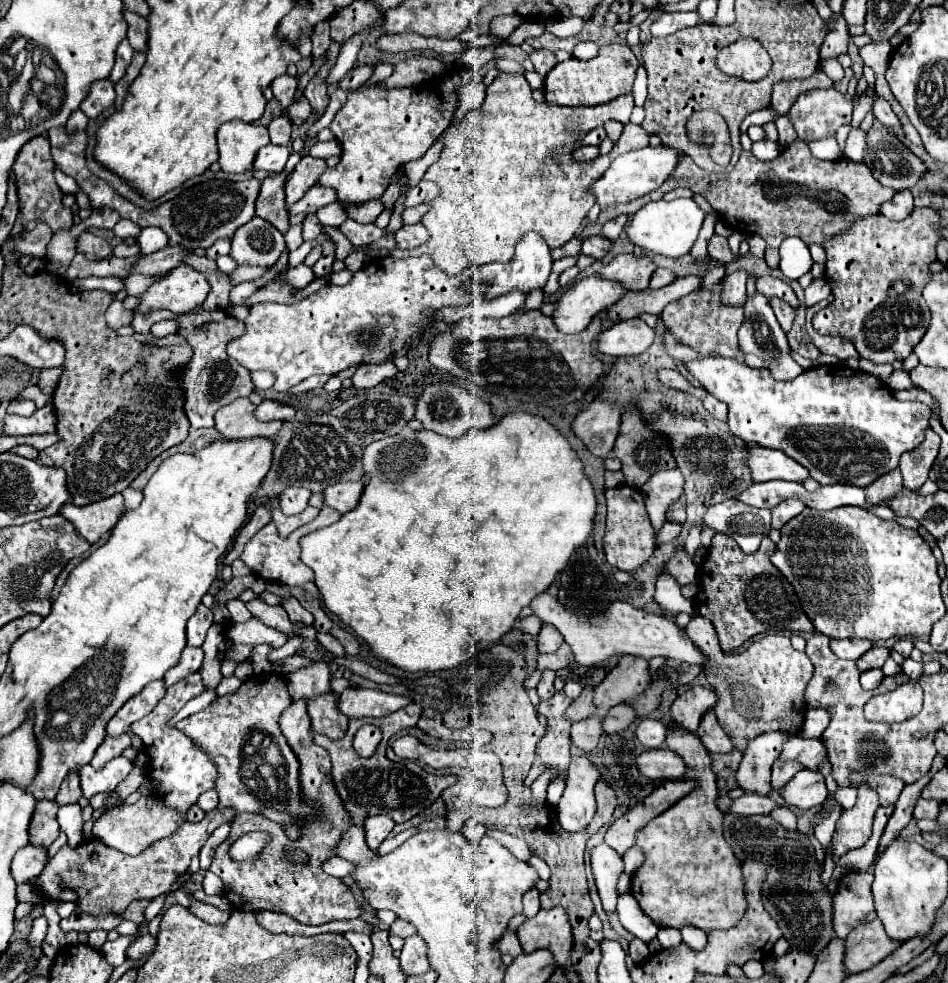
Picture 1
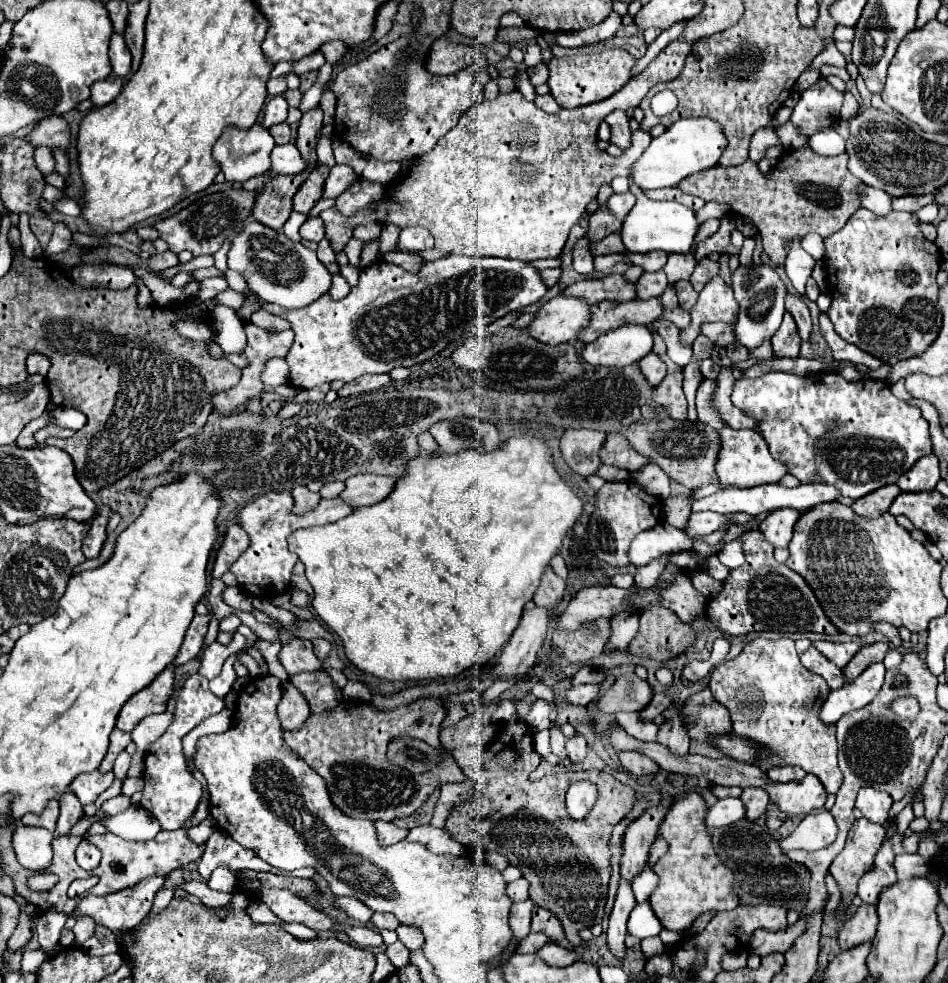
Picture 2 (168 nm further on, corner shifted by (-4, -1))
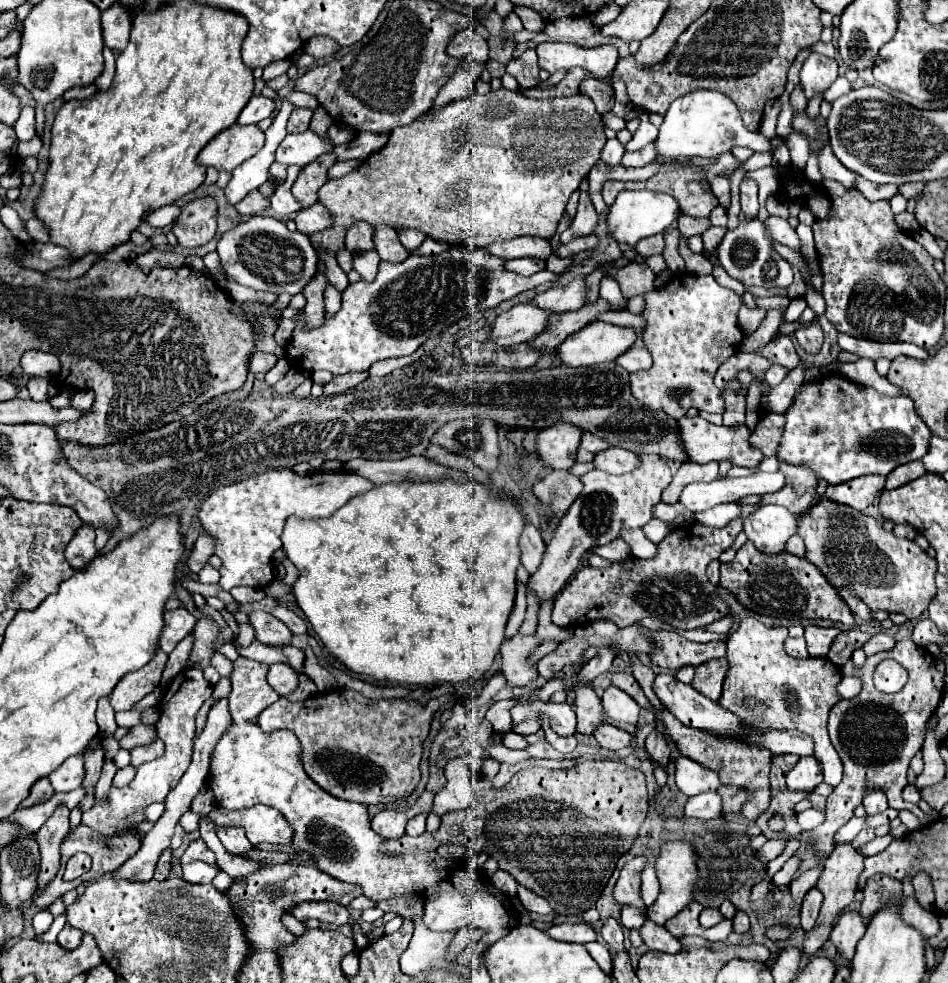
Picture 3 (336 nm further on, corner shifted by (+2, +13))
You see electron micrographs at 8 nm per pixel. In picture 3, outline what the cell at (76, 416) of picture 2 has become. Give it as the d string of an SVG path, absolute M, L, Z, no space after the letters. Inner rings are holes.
M74 392L74 394L70 396L70 406L74 406L76 410L80 408L82 412L86 412L86 410L92 406L92 400L94 400L92 392Z

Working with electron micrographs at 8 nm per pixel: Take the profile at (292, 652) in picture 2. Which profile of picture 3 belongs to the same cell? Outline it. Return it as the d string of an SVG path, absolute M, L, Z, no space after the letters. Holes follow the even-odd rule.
M252 612L250 622L256 632L256 640L266 646L286 646L292 640L290 628L268 612Z

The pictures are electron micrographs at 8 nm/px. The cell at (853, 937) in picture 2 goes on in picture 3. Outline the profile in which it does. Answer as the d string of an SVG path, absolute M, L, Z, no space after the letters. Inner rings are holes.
M856 910L844 912L840 914L840 918L832 928L830 942L840 950L844 958L852 958L856 952L856 944L864 936L864 932L866 932L866 922L862 914Z

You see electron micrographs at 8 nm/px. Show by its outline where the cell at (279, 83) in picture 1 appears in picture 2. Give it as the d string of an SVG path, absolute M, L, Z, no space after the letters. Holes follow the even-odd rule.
M274 96L264 108L264 118L262 118L260 126L270 128L270 126L276 126L276 124L282 124L282 122L286 122L286 116L288 116L286 100L282 96Z

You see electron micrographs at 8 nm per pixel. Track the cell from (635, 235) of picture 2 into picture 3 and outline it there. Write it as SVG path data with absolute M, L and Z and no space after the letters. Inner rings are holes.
M634 190L634 192L620 192L618 194L616 202L610 206L610 212L606 216L606 224L608 224L610 236L616 242L624 242L628 246L634 246L642 238L664 232L678 216L680 216L678 202L670 194L660 194L660 192L650 192L650 190Z

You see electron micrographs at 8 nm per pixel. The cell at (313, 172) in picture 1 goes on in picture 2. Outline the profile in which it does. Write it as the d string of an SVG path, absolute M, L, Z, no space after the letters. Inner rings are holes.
M318 164L310 176L306 178L306 182L300 186L300 190L294 196L294 210L302 212L302 214L310 214L310 210L314 208L314 204L322 198L324 192L324 182L328 178L330 168L324 164Z

